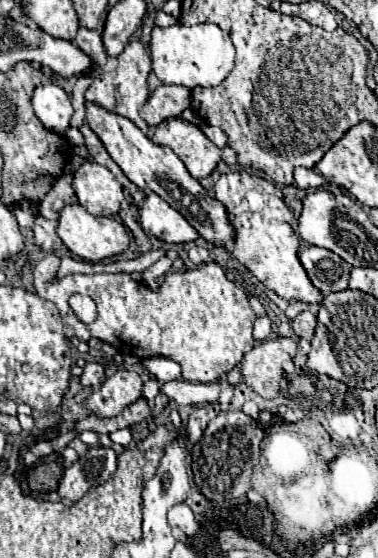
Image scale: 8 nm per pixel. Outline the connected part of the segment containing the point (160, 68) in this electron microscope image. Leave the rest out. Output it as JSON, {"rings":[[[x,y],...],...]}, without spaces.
{"rings":[[[174,24],[168,28],[154,26],[150,40],[150,58],[152,72],[162,84],[180,84],[186,88],[218,86],[234,66],[234,46],[230,36],[216,24]]]}

